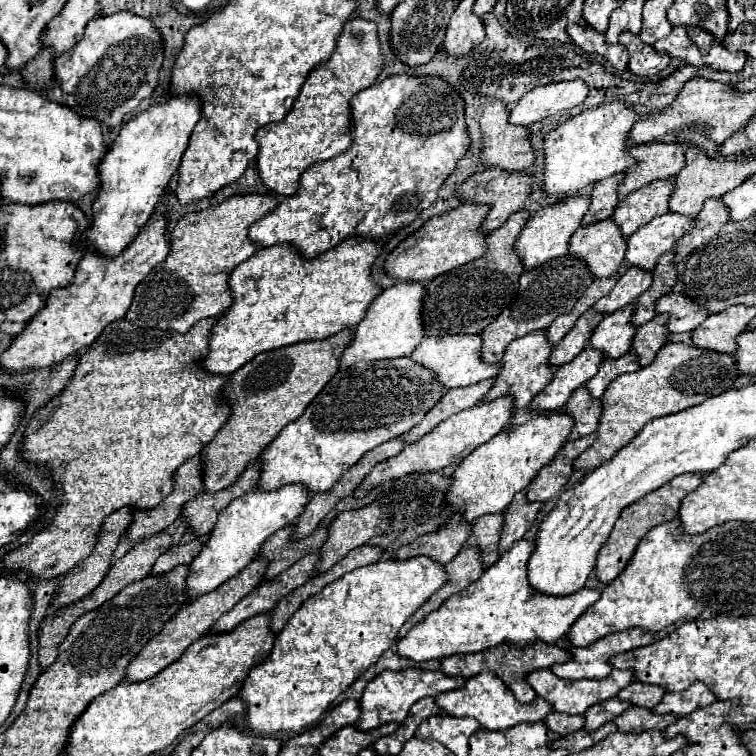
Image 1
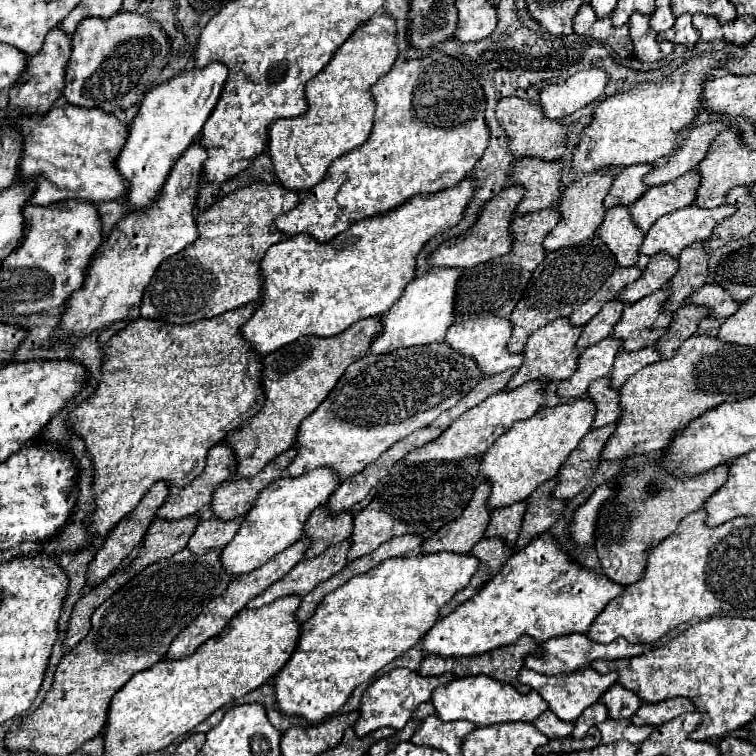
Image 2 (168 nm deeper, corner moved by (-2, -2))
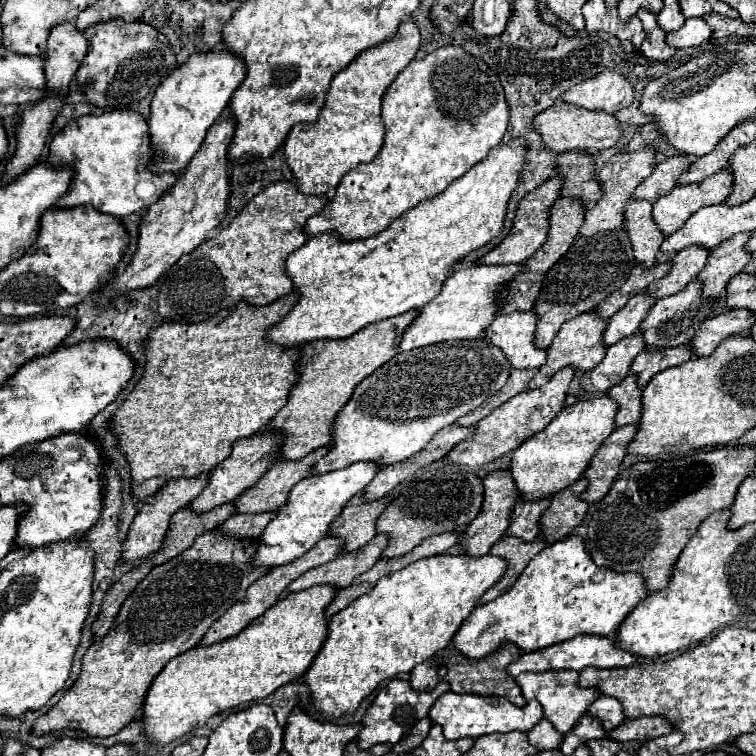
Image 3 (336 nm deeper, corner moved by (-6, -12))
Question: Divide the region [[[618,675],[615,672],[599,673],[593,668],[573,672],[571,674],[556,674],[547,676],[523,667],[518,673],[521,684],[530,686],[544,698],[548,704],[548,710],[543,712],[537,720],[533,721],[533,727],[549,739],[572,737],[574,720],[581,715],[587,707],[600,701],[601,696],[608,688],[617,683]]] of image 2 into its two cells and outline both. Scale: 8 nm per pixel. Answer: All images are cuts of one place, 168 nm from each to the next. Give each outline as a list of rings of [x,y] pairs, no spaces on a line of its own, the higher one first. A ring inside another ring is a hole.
[[[525,667],[518,673],[519,682],[530,686],[531,689],[540,694],[541,698],[547,701],[548,710],[554,712],[555,716],[560,720],[564,720],[564,722],[574,722],[587,707],[600,701],[603,693],[608,691],[608,688],[613,686],[613,684],[617,683],[617,679],[618,675],[615,672],[599,673],[590,667],[571,674],[556,674],[551,676],[539,674],[539,672],[528,670]]]
[[[547,710],[533,721],[533,727],[549,739],[565,739],[572,737],[574,722],[564,722],[564,720],[557,718],[554,712]]]

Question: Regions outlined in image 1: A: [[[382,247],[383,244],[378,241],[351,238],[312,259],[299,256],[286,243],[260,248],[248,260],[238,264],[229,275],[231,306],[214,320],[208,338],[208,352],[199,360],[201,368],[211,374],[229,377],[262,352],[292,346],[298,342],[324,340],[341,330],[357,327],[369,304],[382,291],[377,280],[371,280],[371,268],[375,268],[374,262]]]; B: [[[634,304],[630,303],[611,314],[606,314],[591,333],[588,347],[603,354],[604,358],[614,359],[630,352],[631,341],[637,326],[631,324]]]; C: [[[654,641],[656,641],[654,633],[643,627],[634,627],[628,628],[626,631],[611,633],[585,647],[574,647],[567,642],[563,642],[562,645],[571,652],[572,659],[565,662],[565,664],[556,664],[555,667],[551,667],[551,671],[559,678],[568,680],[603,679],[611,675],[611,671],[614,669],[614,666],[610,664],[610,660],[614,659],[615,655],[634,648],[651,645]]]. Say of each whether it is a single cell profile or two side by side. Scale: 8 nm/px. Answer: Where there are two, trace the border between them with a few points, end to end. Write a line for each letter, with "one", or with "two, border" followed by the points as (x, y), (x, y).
A: one
B: one
C: one

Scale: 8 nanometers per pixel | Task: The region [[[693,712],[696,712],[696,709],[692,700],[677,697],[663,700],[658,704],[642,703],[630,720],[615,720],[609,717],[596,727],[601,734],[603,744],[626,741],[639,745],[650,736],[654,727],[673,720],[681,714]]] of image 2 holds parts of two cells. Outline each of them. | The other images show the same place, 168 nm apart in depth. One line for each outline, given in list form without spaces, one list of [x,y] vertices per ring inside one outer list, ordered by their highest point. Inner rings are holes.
[[[677,697],[663,700],[658,704],[642,703],[642,706],[631,716],[629,721],[634,723],[634,726],[653,725],[653,727],[656,727],[681,716],[681,714],[693,712],[696,712],[696,709],[692,700]]]
[[[609,717],[605,722],[596,725],[601,734],[601,743],[613,744],[613,742],[626,741],[639,745],[653,732],[653,725],[637,725],[626,719],[615,720]]]

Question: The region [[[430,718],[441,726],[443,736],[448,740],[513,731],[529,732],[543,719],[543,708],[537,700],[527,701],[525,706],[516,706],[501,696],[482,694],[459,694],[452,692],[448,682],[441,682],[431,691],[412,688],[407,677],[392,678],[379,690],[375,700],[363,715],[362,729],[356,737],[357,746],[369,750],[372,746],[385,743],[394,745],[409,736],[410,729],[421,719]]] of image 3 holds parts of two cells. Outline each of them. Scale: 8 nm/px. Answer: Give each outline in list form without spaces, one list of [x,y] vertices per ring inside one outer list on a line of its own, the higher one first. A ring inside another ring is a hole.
[[[407,677],[392,678],[379,690],[375,700],[363,715],[362,729],[356,737],[357,746],[369,750],[372,746],[385,743],[394,745],[409,736],[410,729],[421,719],[428,718],[435,701],[450,689],[448,682],[441,682],[431,691],[419,691],[412,688]]]
[[[451,689],[445,692],[431,707],[428,717],[432,723],[441,726],[443,736],[448,740],[469,737],[480,738],[483,735],[507,733],[513,731],[529,732],[538,721],[543,719],[543,708],[537,700],[527,701],[525,706],[516,706],[501,696],[482,694],[459,694]]]

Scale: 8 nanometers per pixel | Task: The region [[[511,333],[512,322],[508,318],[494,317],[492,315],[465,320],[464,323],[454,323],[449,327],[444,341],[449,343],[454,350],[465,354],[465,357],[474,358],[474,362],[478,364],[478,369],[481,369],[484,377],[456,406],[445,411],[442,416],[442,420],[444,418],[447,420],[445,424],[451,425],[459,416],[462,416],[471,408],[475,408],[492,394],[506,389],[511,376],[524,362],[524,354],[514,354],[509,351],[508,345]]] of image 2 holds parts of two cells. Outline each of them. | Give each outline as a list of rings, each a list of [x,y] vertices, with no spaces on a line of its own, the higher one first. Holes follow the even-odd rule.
[[[487,315],[477,319],[465,320],[464,323],[454,323],[449,327],[444,341],[449,343],[451,348],[465,357],[474,358],[478,369],[484,376],[492,376],[504,370],[519,369],[524,362],[524,354],[514,354],[509,351],[509,339],[512,333],[512,322],[508,318],[494,317]]]
[[[516,369],[504,370],[503,372],[492,374],[492,376],[484,376],[481,381],[474,386],[473,390],[470,390],[464,398],[462,398],[456,406],[452,409],[445,411],[442,416],[442,420],[447,420],[445,424],[451,425],[459,416],[465,414],[471,408],[479,405],[483,400],[492,396],[500,390],[504,390],[507,387],[511,376],[515,374]]]

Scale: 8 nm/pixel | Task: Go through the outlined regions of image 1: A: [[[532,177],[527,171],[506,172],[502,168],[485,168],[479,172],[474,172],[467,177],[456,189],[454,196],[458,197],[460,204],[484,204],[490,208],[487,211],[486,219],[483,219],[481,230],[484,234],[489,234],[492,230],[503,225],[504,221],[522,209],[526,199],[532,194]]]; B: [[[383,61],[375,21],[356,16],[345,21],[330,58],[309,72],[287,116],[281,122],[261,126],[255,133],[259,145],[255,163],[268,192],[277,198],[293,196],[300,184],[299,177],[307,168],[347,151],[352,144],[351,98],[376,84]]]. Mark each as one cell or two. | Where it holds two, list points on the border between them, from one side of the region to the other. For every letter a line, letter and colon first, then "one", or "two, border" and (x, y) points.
A: one
B: one

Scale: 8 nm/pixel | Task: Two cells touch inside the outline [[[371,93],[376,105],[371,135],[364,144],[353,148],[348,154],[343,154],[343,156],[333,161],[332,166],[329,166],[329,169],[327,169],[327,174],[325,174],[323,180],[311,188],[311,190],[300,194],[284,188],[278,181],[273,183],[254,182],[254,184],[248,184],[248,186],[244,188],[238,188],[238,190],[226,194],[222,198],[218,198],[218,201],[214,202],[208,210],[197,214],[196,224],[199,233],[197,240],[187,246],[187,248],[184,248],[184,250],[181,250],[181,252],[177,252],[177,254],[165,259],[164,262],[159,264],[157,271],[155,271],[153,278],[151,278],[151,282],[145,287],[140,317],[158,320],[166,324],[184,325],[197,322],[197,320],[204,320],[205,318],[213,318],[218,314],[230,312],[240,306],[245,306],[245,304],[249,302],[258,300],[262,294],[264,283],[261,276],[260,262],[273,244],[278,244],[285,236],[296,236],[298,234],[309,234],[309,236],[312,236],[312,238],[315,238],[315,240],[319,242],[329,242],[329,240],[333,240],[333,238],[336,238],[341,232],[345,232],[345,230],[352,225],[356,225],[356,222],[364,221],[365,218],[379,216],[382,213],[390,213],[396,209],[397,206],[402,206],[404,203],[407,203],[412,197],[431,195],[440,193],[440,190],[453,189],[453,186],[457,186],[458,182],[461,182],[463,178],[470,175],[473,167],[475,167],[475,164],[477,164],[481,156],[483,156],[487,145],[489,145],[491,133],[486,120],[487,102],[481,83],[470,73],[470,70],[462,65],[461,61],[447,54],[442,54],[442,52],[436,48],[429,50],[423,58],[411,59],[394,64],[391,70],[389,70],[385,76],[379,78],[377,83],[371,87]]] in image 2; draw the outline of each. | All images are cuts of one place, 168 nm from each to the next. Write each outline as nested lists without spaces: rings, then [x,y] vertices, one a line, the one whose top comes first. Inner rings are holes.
[[[436,48],[423,58],[396,63],[371,87],[375,99],[373,127],[369,138],[348,154],[337,158],[327,169],[323,180],[301,194],[299,205],[275,219],[284,236],[309,234],[319,242],[329,242],[365,218],[390,213],[412,197],[453,189],[479,161],[490,141],[486,120],[486,96],[481,83],[457,58],[442,54]]]
[[[278,181],[254,182],[218,198],[208,210],[197,214],[196,224],[199,233],[197,240],[159,264],[151,282],[145,287],[140,317],[166,324],[184,325],[213,318],[260,299],[264,283],[260,262],[267,250],[285,237],[275,225],[275,219],[297,207],[300,199],[300,193],[284,188]]]

